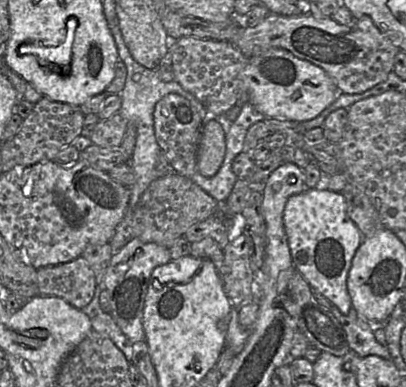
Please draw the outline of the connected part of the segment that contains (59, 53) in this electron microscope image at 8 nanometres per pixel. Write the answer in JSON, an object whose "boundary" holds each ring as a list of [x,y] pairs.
{"boundary":[[[71,16],[66,21],[66,35],[64,40],[56,47],[44,47],[42,45],[22,45],[19,46],[19,53],[30,53],[37,57],[40,65],[56,64],[58,66],[68,66],[72,57],[72,44],[75,30],[78,26],[76,17]]]}

